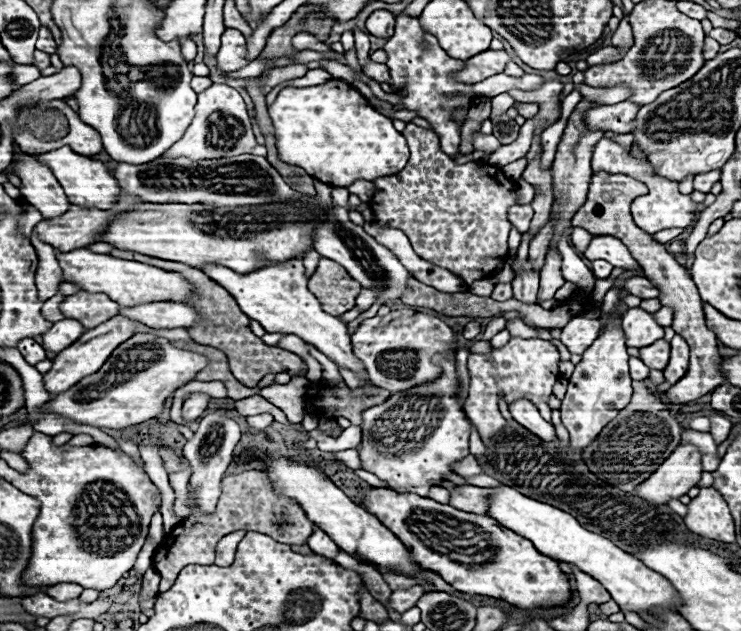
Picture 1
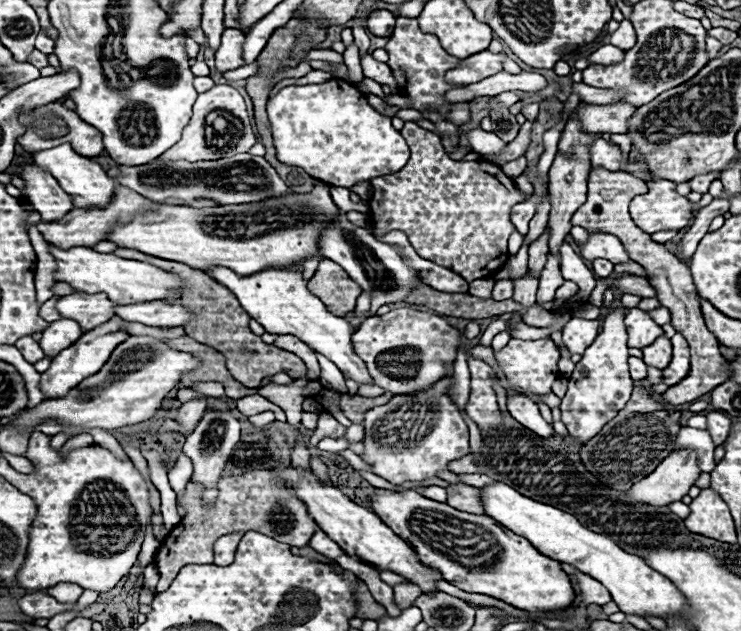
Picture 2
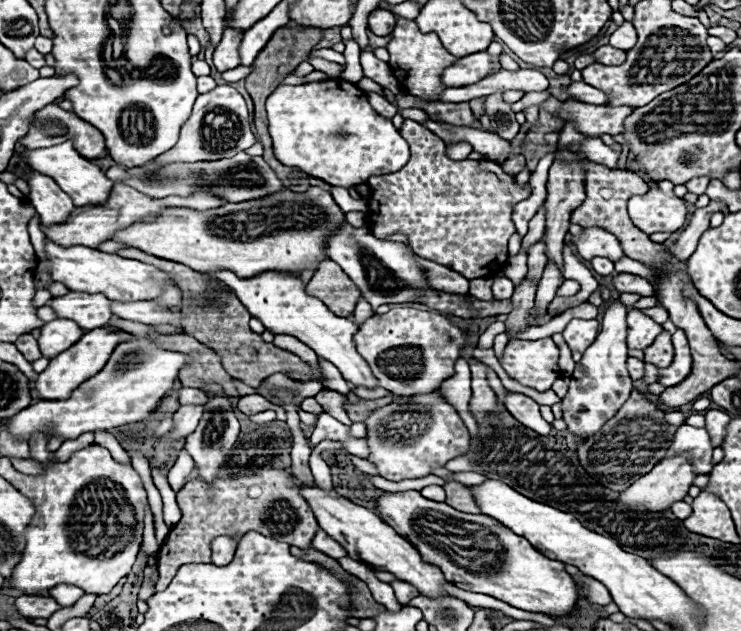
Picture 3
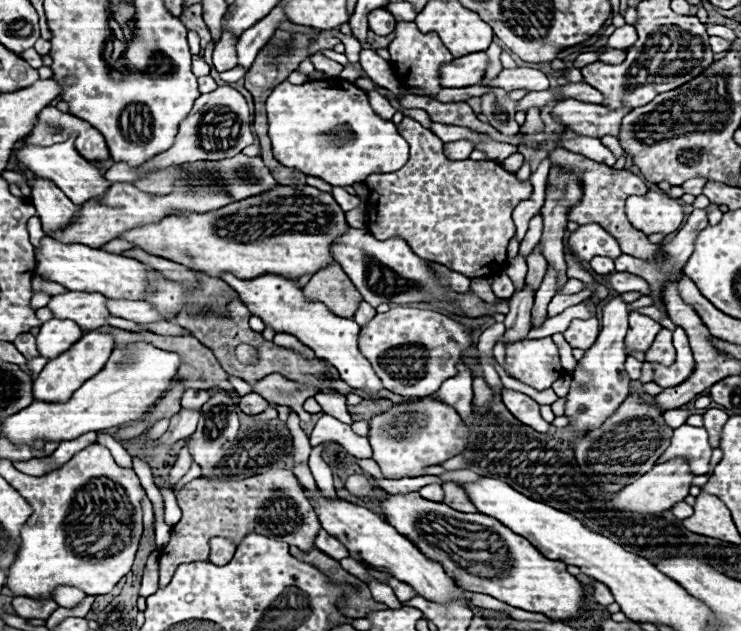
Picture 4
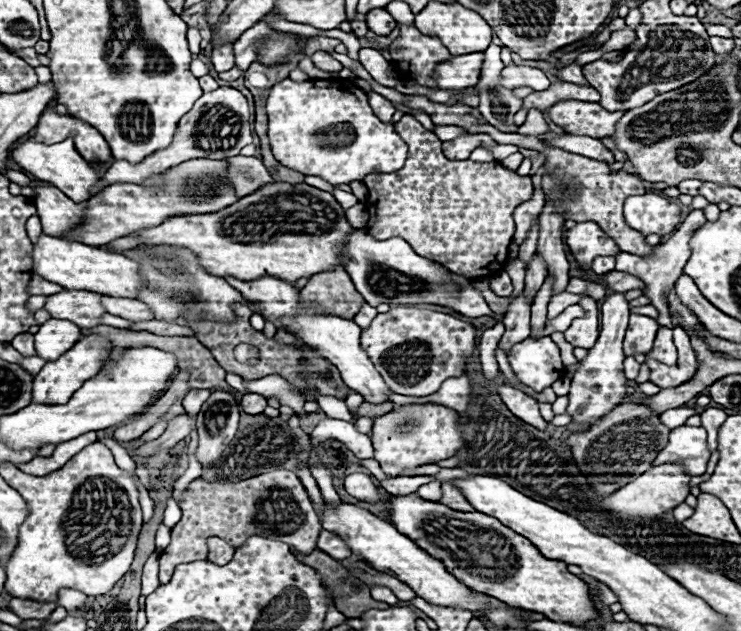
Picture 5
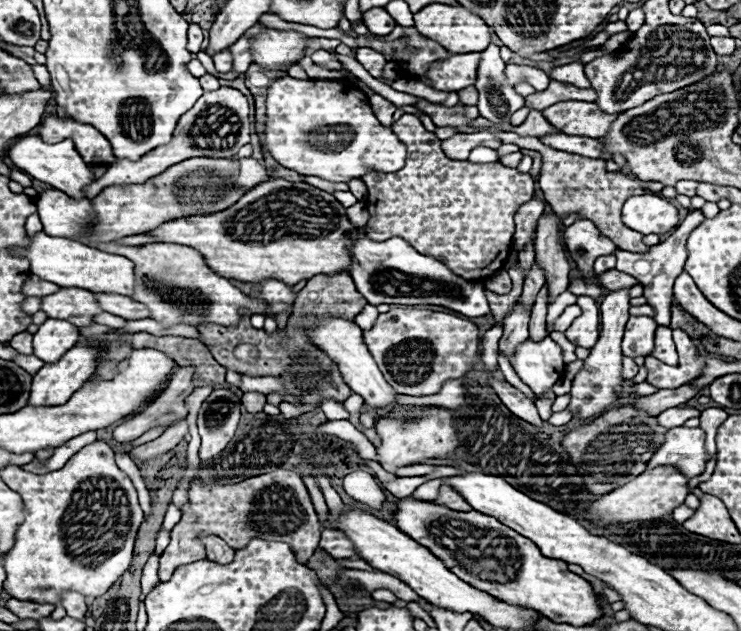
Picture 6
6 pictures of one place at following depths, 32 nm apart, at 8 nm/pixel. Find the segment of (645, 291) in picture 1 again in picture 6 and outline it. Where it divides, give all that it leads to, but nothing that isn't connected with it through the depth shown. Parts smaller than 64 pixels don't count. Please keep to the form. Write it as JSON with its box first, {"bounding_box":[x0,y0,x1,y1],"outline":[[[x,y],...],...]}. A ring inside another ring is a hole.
{"bounding_box":[598,270,640,290],"outline":[[[608,270],[608,272],[598,276],[598,284],[604,286],[606,290],[624,290],[624,288],[628,290],[628,288],[640,284],[640,282],[630,274],[624,274],[624,272],[618,272],[618,270]]]}

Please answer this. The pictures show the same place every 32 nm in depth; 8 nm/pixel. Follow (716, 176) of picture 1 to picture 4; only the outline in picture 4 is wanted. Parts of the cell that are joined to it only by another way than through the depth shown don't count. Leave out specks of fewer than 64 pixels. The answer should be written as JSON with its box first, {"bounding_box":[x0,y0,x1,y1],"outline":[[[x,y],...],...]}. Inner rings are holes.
{"bounding_box":[682,178,708,196],"outline":[[[696,178],[696,180],[688,180],[688,182],[684,182],[684,184],[682,184],[682,188],[684,188],[684,192],[698,196],[698,194],[702,194],[702,190],[704,190],[706,182],[708,182],[706,178]]]}

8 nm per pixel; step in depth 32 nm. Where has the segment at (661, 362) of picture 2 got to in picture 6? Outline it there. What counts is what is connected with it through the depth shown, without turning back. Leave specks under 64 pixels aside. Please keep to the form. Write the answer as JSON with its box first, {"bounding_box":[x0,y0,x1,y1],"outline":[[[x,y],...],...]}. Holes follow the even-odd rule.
{"bounding_box":[650,326,678,366],"outline":[[[658,326],[656,330],[656,340],[654,340],[654,354],[650,354],[654,358],[658,358],[664,364],[676,366],[678,364],[678,354],[672,342],[672,330],[668,326]]]}

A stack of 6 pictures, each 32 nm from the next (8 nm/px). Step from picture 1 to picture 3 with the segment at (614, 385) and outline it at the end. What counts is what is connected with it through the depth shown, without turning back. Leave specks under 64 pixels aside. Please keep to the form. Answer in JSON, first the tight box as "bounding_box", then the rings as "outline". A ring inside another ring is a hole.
{"bounding_box":[562,300,634,440],"outline":[[[614,300],[606,308],[602,318],[602,330],[596,336],[594,344],[582,354],[582,360],[576,364],[568,394],[562,398],[562,418],[568,424],[568,430],[580,440],[586,440],[590,438],[590,434],[596,434],[622,408],[634,388],[626,370],[626,314],[628,308],[620,300]]]}

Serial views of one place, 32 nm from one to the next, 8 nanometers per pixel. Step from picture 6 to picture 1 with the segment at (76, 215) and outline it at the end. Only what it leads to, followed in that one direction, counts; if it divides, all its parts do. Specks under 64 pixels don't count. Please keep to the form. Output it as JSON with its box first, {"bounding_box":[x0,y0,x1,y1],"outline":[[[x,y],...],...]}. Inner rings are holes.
{"bounding_box":[14,154,70,218],"outline":[[[18,154],[14,162],[14,174],[20,178],[22,198],[38,208],[44,218],[56,218],[70,208],[66,194],[52,170],[30,154]]]}

